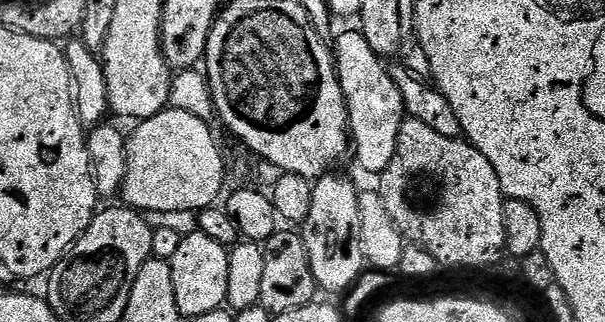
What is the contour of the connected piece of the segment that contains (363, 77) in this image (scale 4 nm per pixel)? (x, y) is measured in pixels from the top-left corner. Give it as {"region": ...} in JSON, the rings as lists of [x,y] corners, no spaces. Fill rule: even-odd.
{"region":[[[363,31],[344,32],[334,43],[336,76],[348,104],[350,144],[364,172],[379,177],[390,166],[398,146],[398,134],[406,119],[404,99],[394,82],[389,65],[366,42]]]}

